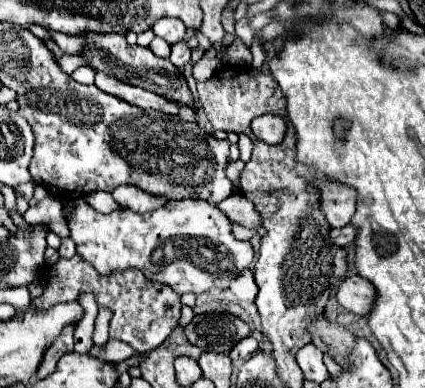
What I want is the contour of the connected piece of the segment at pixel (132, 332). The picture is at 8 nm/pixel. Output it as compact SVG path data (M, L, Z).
M74 255L70 259L60 257L58 263L46 269L42 283L44 293L40 297L34 297L30 305L34 311L44 311L58 303L72 303L78 301L82 293L92 293L100 307L108 307L112 311L110 337L128 343L136 349L136 353L150 353L152 349L160 347L180 319L180 295L168 285L146 279L144 273L136 269L100 275L96 269L92 269L92 265L88 265L88 261L80 259L80 255Z

